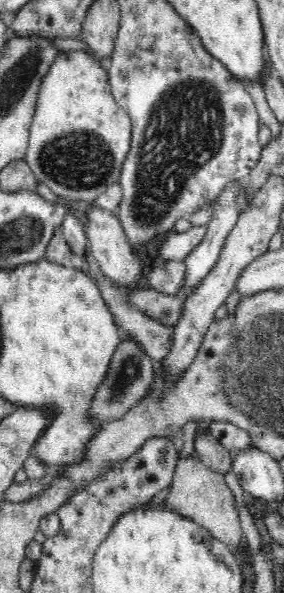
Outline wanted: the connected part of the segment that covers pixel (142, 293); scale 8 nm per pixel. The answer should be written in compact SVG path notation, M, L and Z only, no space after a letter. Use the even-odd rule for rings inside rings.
M142 287L135 291L126 289L130 304L140 308L144 314L165 326L178 323L185 301L177 294L165 294L152 288Z

